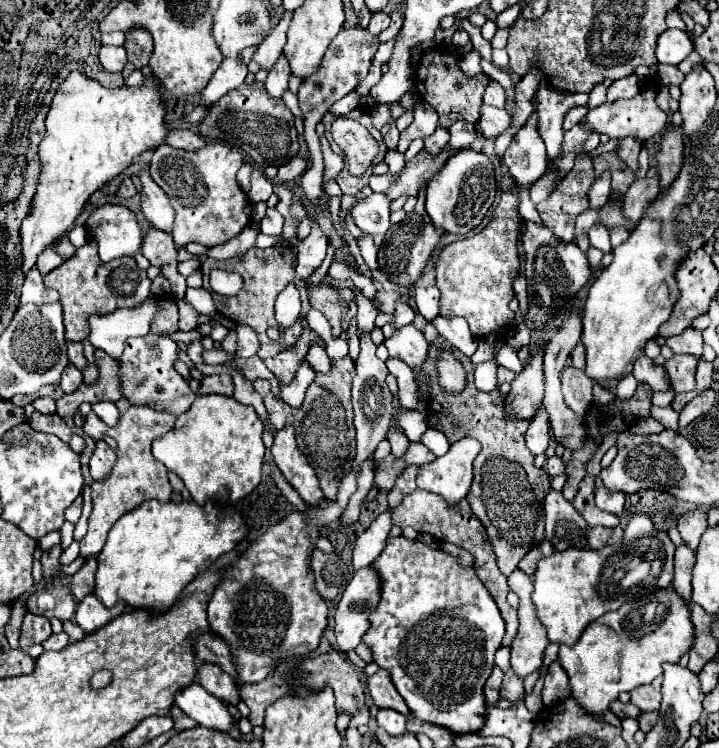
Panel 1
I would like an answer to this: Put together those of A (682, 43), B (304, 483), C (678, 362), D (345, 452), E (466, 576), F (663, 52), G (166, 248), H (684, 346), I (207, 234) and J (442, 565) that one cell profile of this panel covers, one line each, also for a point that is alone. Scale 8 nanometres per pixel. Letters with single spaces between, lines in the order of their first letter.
A F
B
C
D
E J
G
H
I

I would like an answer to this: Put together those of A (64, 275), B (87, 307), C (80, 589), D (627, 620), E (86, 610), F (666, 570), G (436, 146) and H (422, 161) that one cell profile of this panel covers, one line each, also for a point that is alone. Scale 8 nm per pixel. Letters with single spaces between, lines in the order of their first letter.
A B
C
D
E
F
G
H

